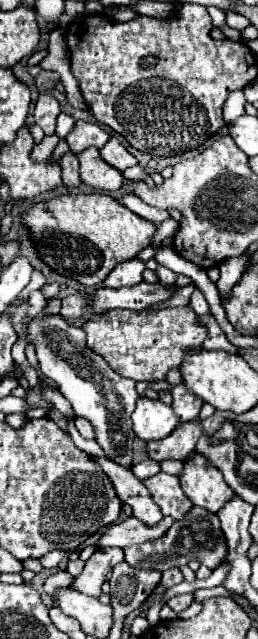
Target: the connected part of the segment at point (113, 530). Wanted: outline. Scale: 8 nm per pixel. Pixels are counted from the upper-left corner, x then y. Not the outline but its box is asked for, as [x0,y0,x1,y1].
[98,517,174,547]

